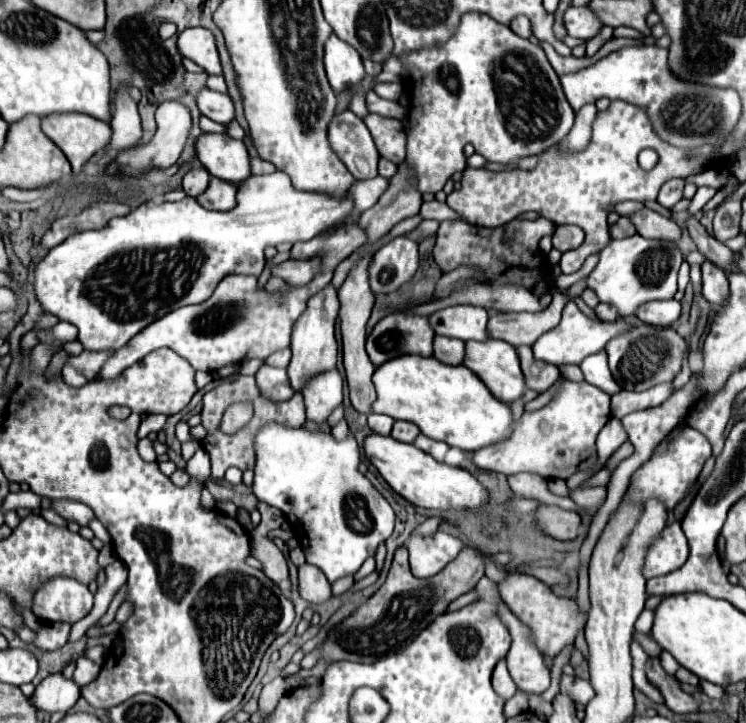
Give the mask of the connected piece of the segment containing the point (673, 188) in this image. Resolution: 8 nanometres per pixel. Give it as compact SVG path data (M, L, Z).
M675 178L675 180L669 180L661 186L659 190L659 196L657 196L657 202L665 208L671 208L675 206L681 198L683 198L683 186L685 186L685 180L683 178Z

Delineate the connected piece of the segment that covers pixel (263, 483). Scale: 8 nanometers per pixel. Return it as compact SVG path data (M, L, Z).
M271 422L257 432L255 450L257 466L253 492L257 500L275 506L285 514L293 536L299 540L305 552L307 564L313 564L321 572L325 572L329 582L355 574L369 556L375 556L377 546L393 534L393 508L373 488L373 484L357 472L359 446L353 434L349 434L349 438L345 438L343 442L335 442L335 438L327 432L309 432L305 428L287 428Z

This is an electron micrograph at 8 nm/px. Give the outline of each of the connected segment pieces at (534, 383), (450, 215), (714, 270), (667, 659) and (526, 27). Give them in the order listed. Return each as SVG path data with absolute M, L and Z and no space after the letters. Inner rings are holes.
M519 346L517 354L521 360L521 370L523 370L527 388L535 392L545 392L559 378L559 368L553 364L535 360L529 346Z
M431 200L431 202L423 202L421 206L421 212L419 216L423 220L437 220L437 222L443 222L443 220L453 220L453 218L459 218L447 204L443 202L437 202L437 200Z
M705 260L701 264L701 276L703 276L703 298L713 306L723 306L729 292L727 274L719 266L713 266L709 260Z
M662 649L660 655L660 662L663 669L671 676L674 676L676 671L680 668L679 663L669 654L669 652Z
M525 16L515 18L515 20L511 22L511 30L513 30L517 36L521 36L521 38L529 38L529 36L531 36L531 24L529 24L529 20L527 20Z

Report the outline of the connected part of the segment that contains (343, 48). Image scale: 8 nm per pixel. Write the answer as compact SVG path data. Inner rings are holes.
M331 34L329 42L325 42L325 70L335 92L343 92L359 84L365 76L359 52L335 34Z

